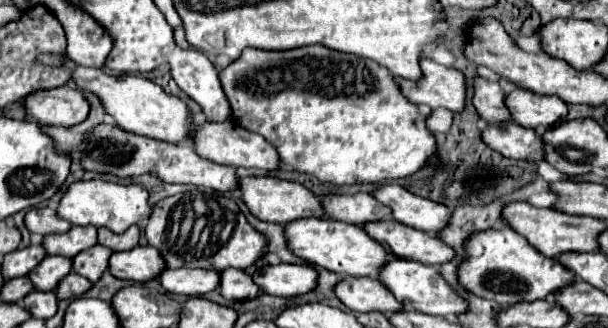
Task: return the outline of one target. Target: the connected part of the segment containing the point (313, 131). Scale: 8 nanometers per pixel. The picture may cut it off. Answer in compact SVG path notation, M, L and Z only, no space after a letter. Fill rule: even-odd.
M322 45L290 51L246 49L238 61L220 71L220 81L236 123L270 141L278 149L282 163L320 181L354 185L404 179L428 165L428 159L436 153L436 137L426 127L426 117L402 95L394 75L370 59L338 53Z

